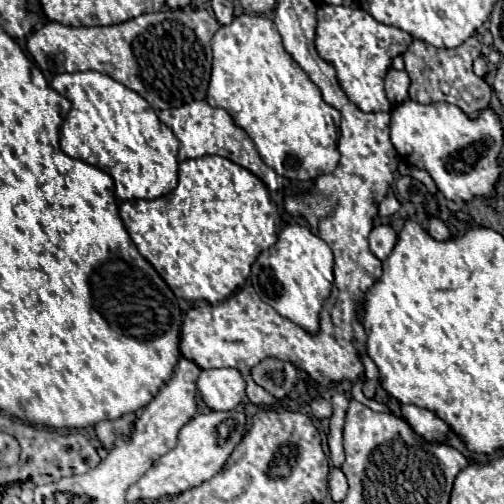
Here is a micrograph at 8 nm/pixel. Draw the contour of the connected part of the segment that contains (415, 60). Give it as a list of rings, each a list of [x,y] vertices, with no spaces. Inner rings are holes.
[[[471,36],[454,49],[433,48],[431,44],[423,40],[413,40],[407,52],[403,54],[405,60],[405,72],[411,78],[409,86],[409,98],[419,100],[419,104],[431,104],[431,102],[449,102],[459,106],[471,116],[477,116],[479,110],[487,108],[491,100],[491,88],[483,78],[477,78],[473,70],[473,61],[481,56],[481,42],[477,36]]]

